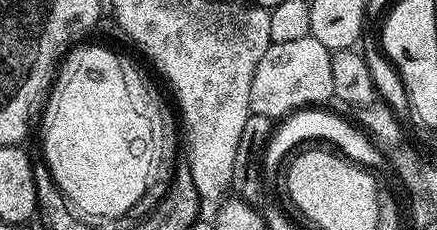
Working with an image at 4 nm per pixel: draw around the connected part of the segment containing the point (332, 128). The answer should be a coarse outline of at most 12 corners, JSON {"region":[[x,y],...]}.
{"region":[[328,109],[293,111],[264,150],[265,180],[317,145],[377,173],[385,152]]}

